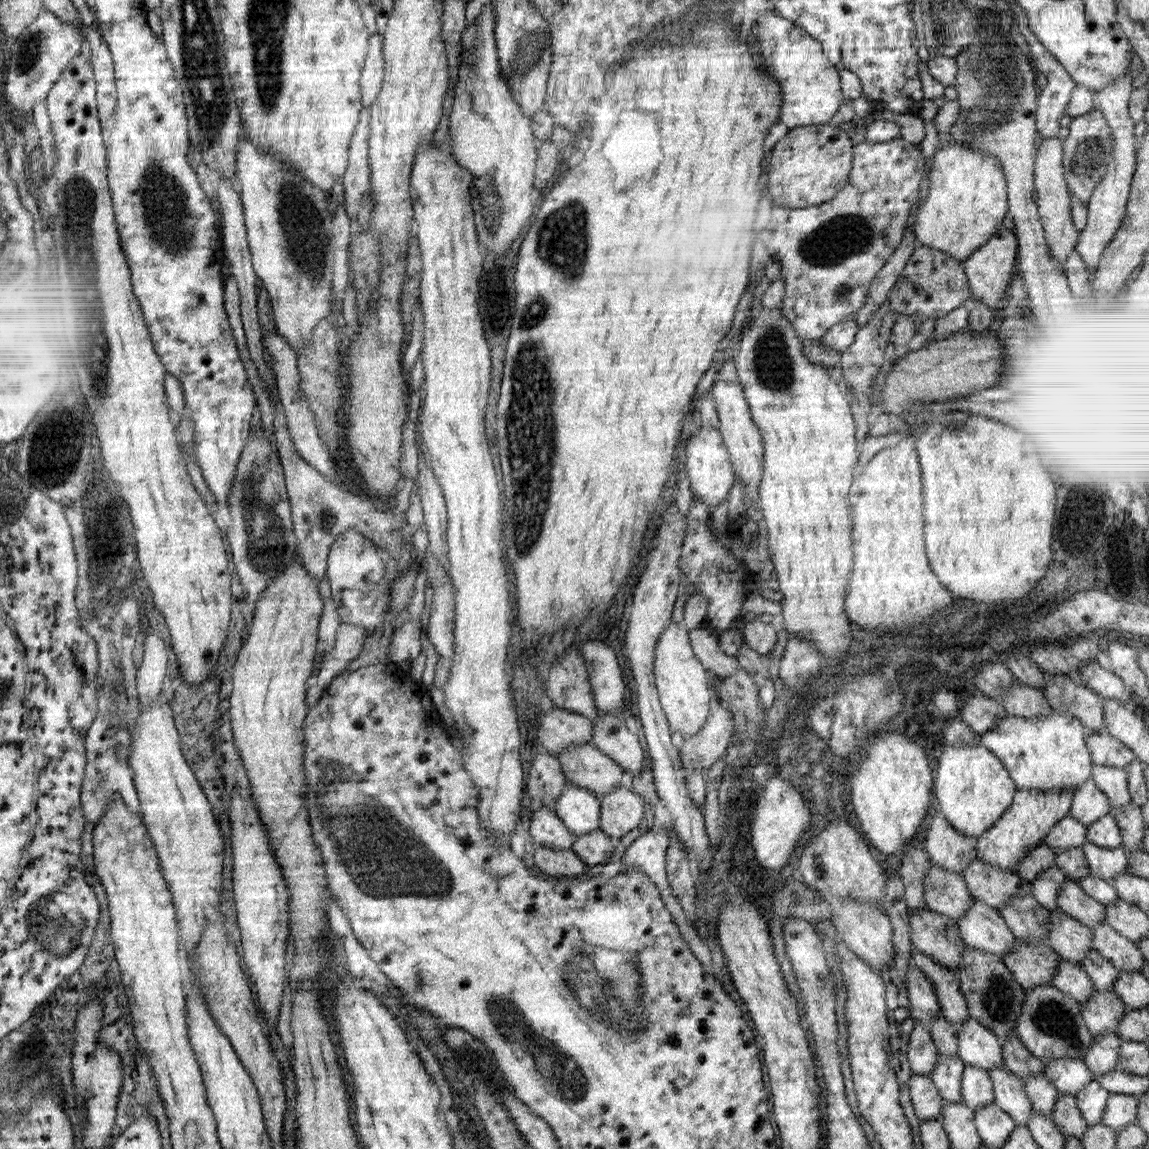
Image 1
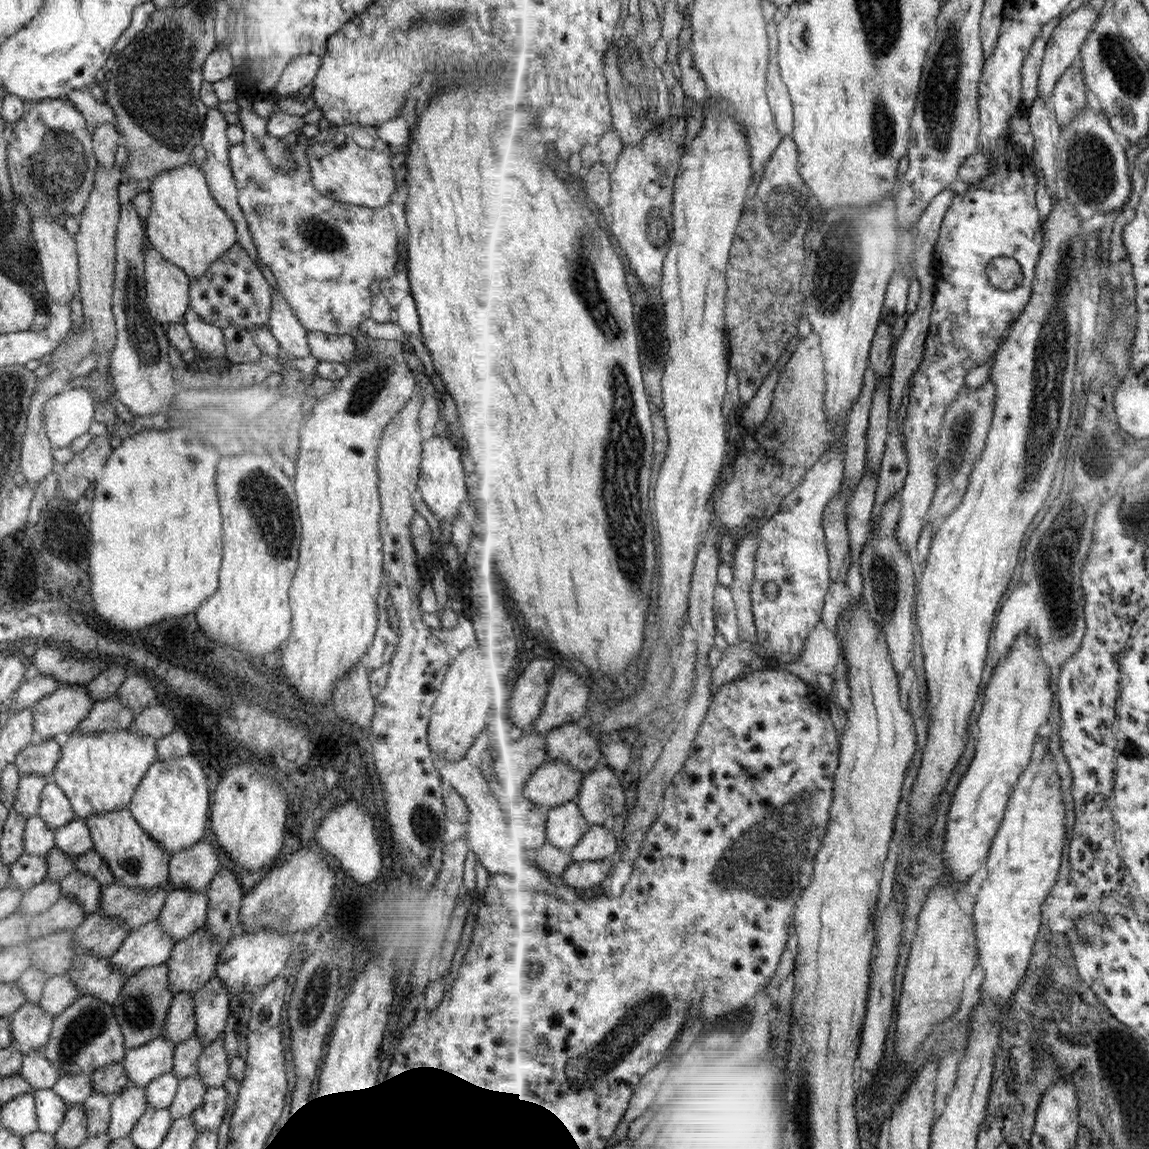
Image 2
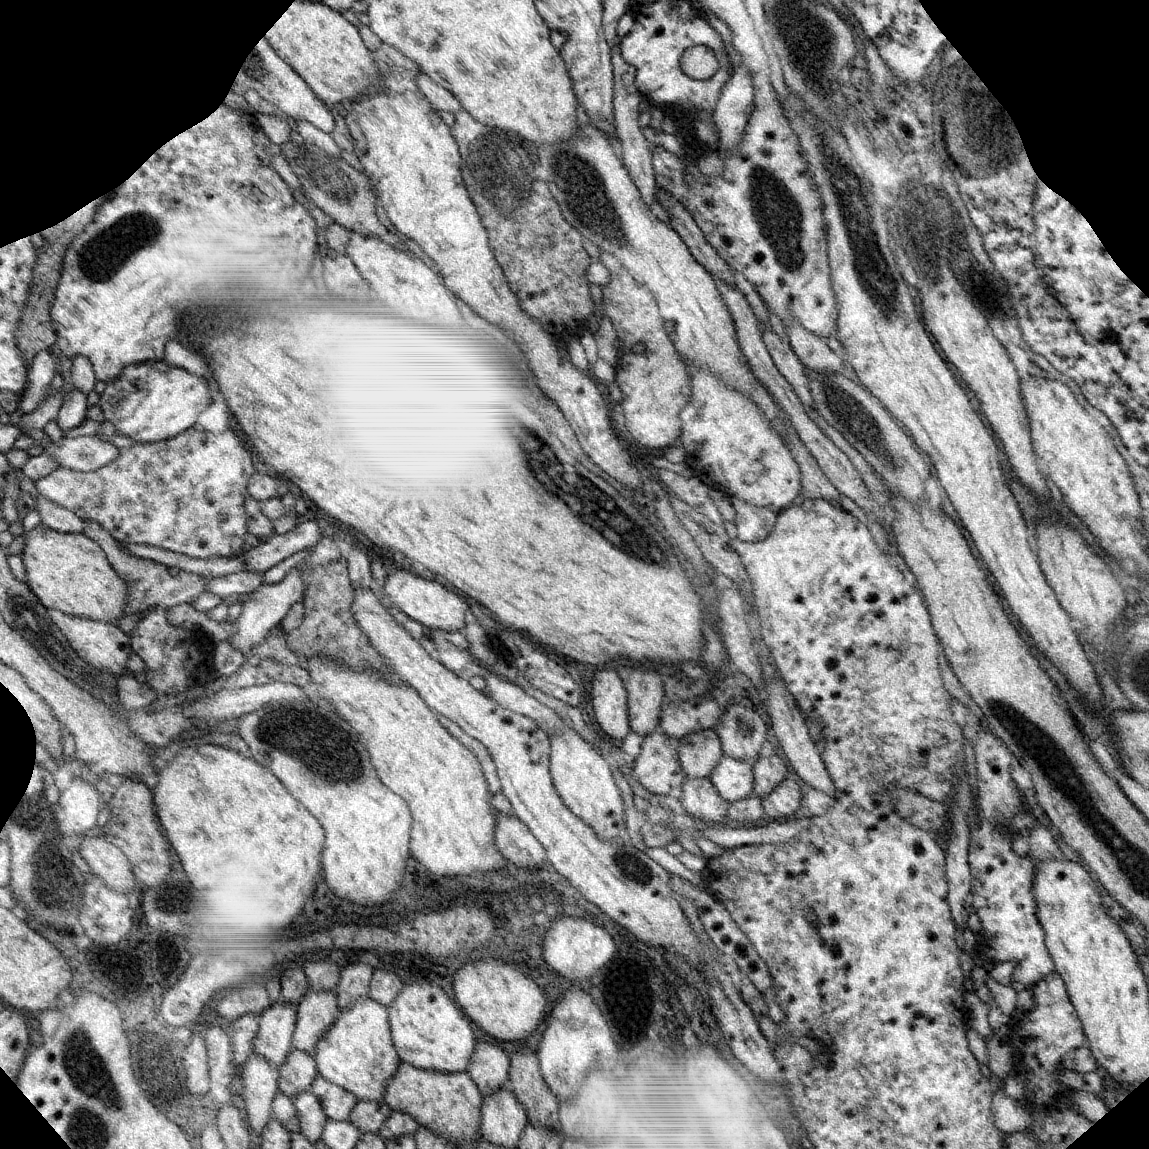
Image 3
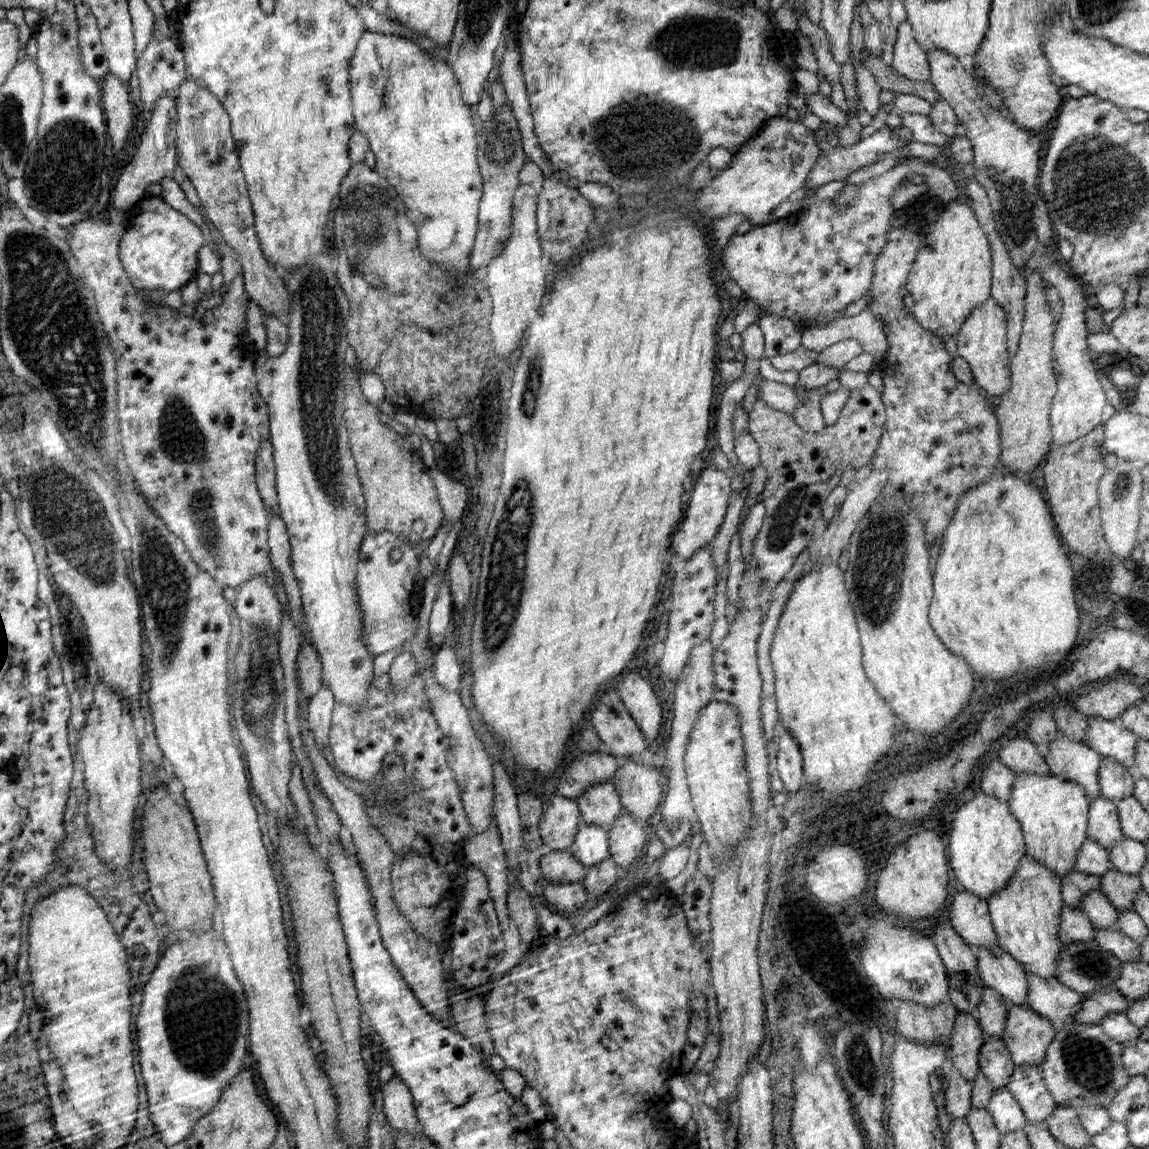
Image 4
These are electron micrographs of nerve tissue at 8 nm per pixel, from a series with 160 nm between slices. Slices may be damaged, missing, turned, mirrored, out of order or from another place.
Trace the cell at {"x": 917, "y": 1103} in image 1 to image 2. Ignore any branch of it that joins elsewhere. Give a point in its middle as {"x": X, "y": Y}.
{"x": 208, "y": 1116}

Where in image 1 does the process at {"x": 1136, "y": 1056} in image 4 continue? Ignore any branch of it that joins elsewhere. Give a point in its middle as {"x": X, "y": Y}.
{"x": 1104, "y": 1010}

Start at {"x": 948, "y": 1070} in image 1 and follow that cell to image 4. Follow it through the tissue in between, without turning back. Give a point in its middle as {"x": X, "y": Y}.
{"x": 982, "y": 1124}

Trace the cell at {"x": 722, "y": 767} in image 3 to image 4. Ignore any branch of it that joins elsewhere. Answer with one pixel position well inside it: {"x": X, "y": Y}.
{"x": 591, "y": 848}

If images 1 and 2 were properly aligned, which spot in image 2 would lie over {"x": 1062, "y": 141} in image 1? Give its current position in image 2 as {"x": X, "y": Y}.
{"x": 86, "y": 137}

